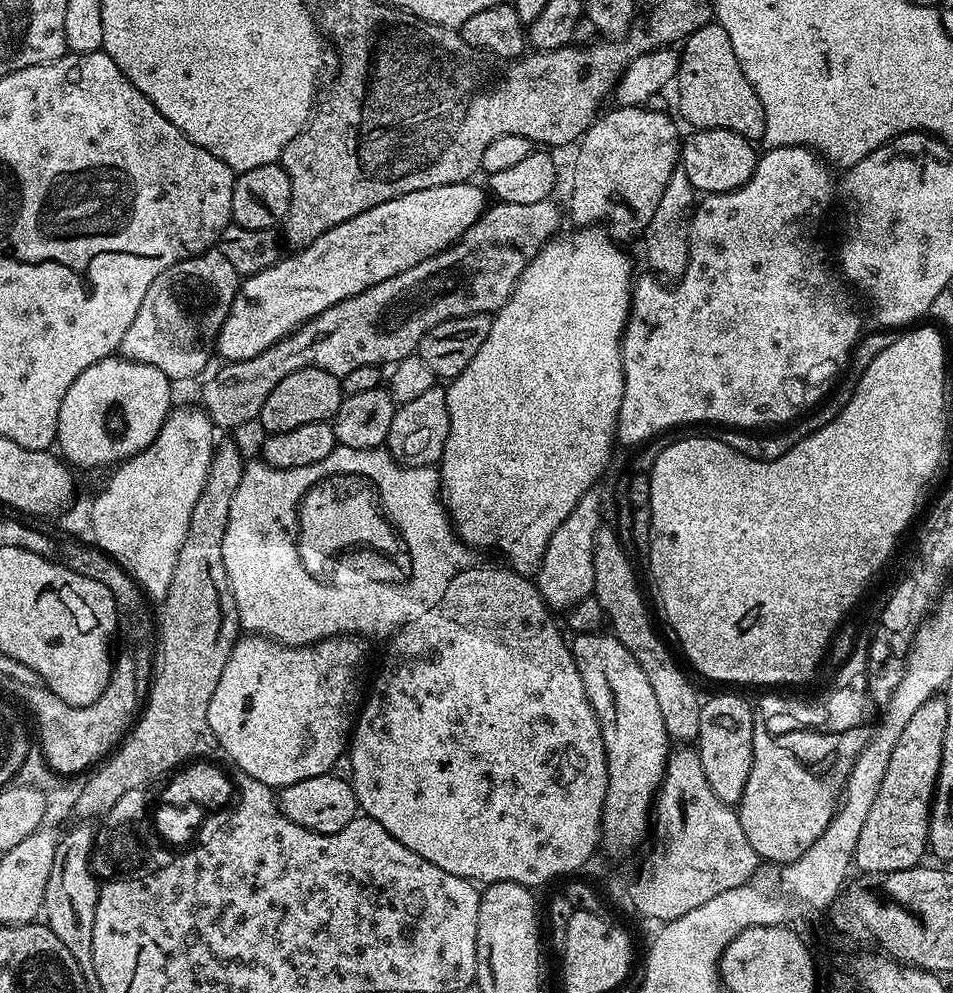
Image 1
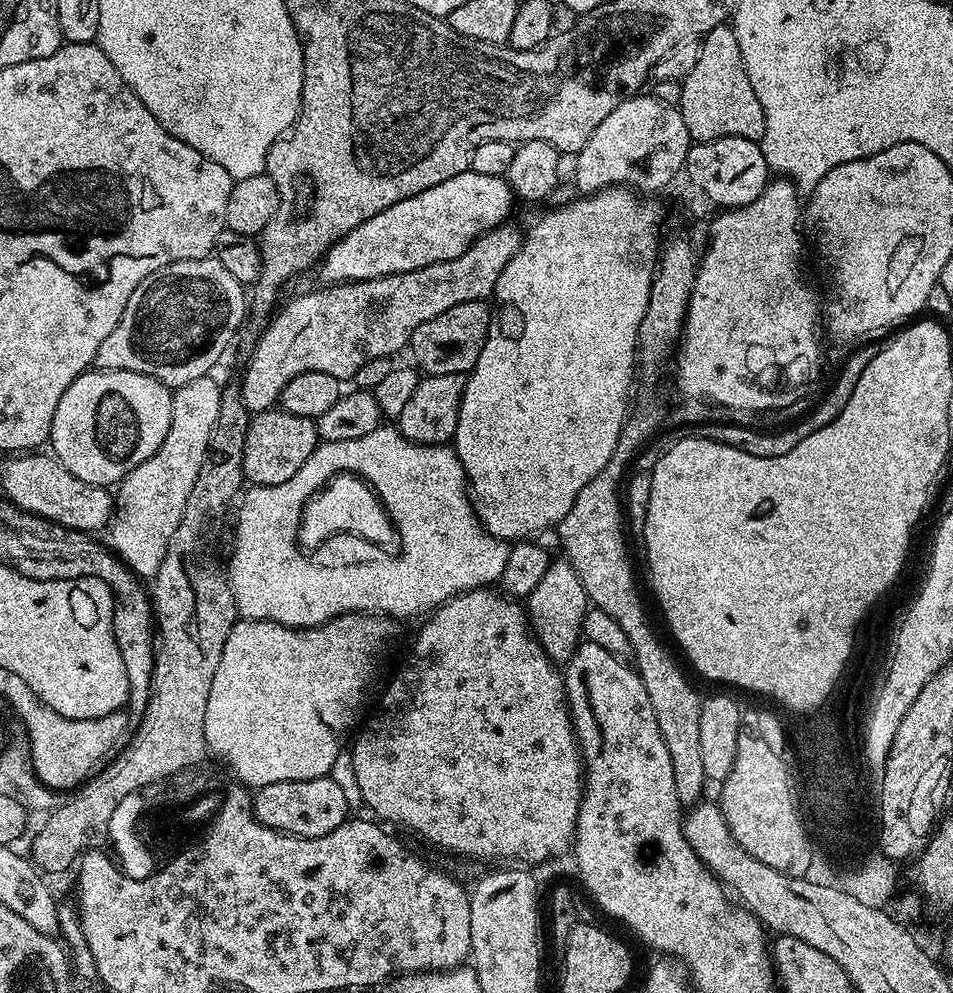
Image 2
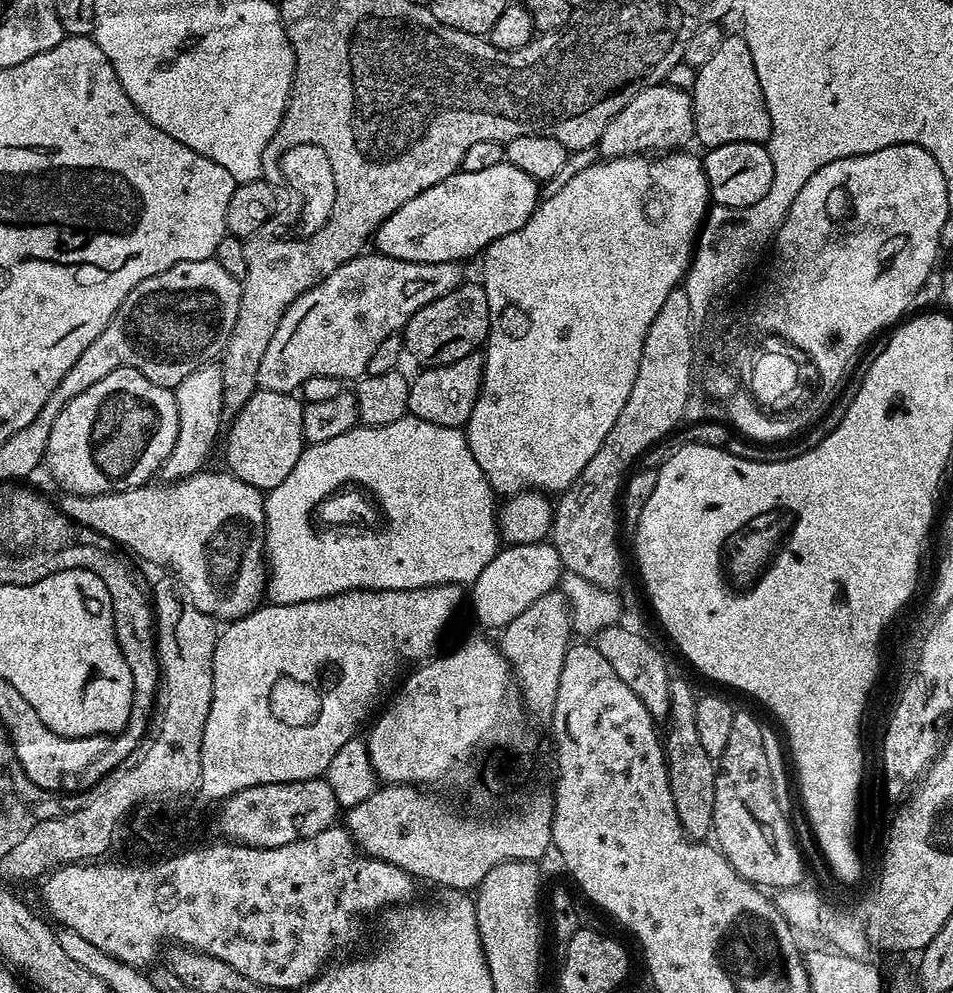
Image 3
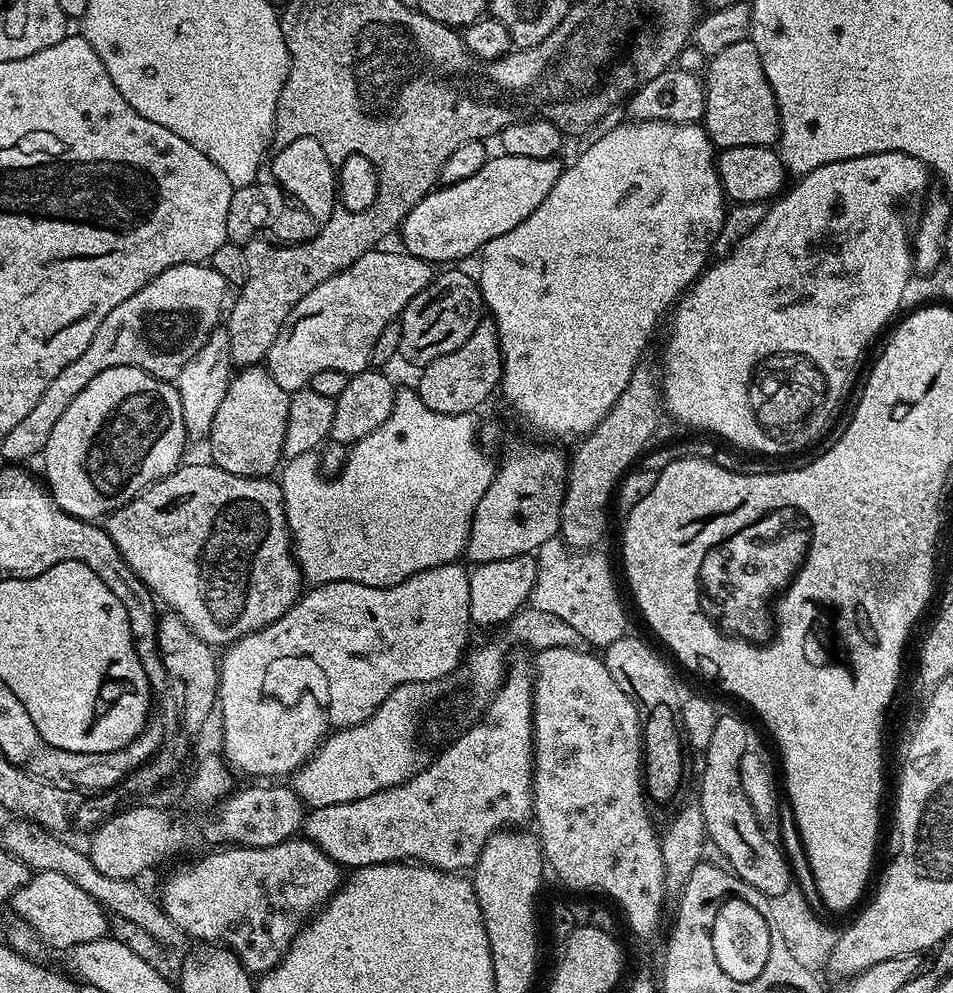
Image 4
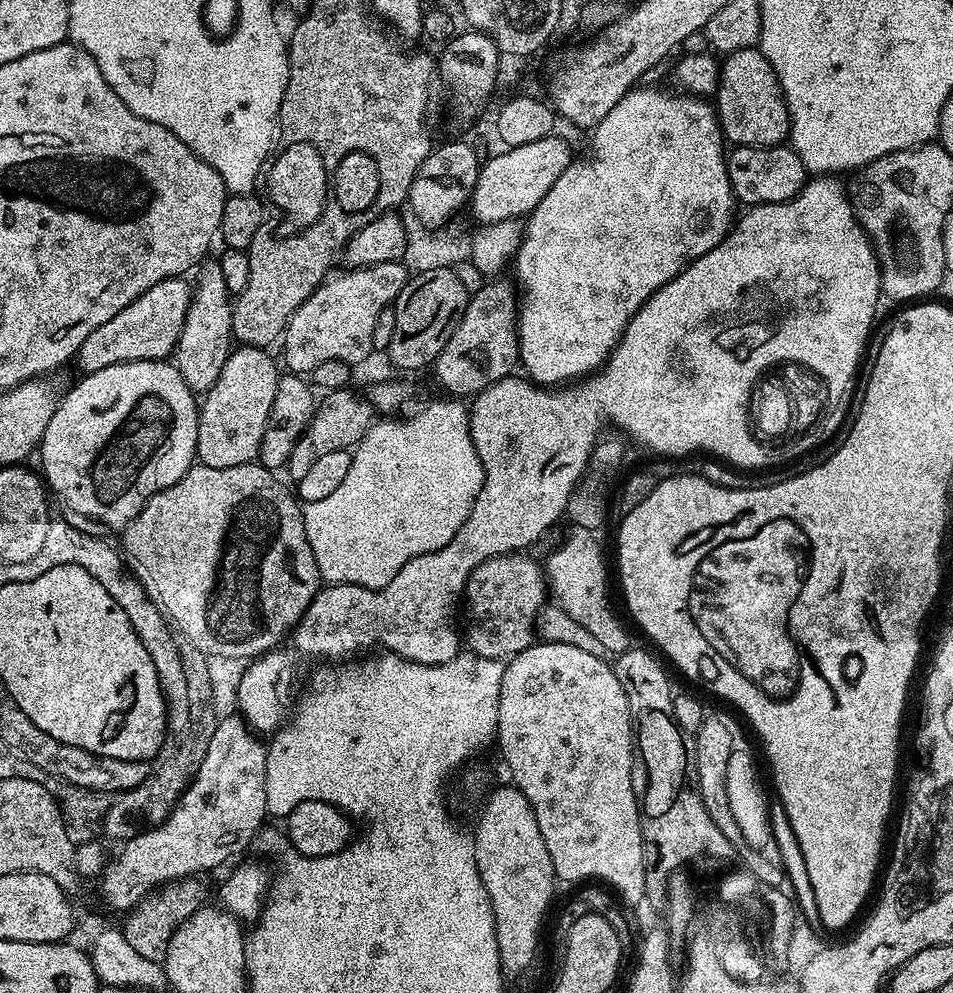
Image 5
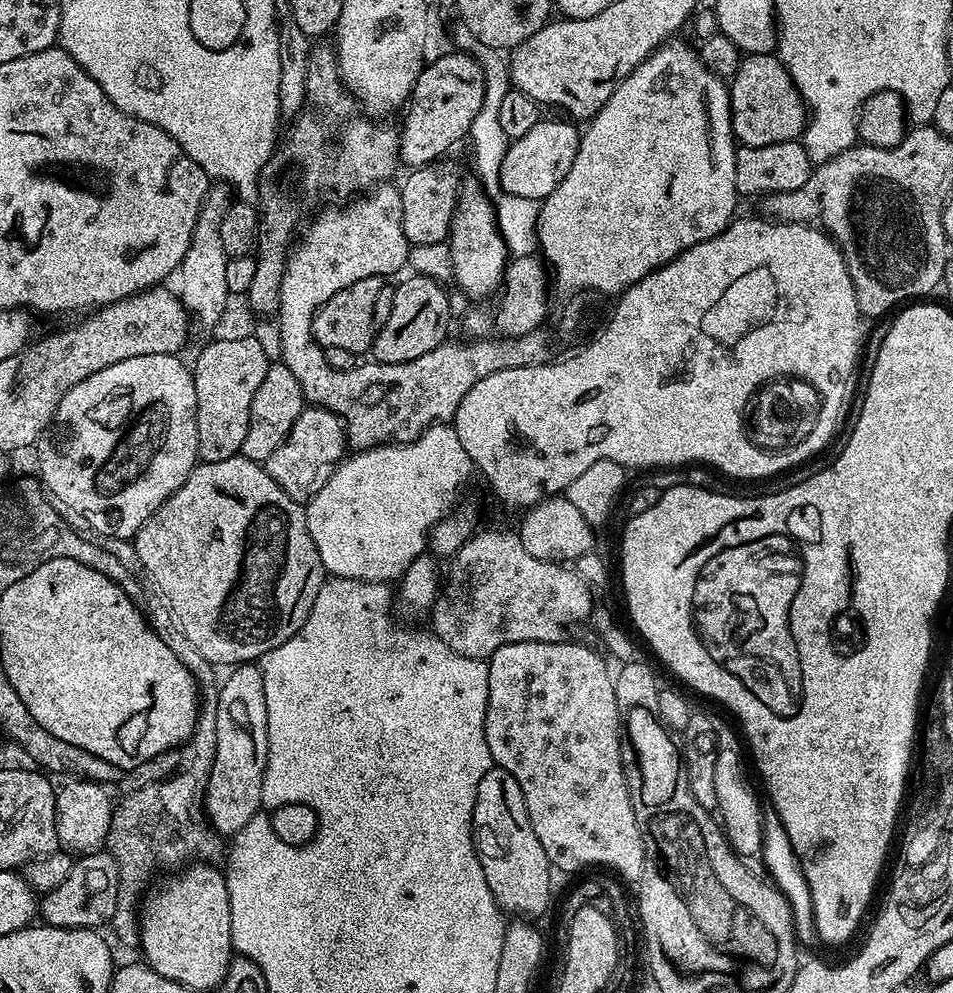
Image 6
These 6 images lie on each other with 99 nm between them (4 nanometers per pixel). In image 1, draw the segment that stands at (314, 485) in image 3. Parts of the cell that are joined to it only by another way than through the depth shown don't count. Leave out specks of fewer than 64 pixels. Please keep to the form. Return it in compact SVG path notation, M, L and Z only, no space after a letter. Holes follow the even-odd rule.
M338 446L330 454L326 454L322 462L297 468L272 468L263 462L245 463L244 477L232 499L228 525L222 538L222 558L228 571L228 584L232 587L234 602L240 611L241 629L248 634L267 636L269 640L277 640L279 644L293 646L316 644L337 634L391 637L393 632L400 631L401 626L414 622L414 618L422 618L426 610L433 608L442 598L442 594L446 594L446 586L450 586L456 574L473 567L472 556L473 549L457 536L456 529L448 519L448 509L444 506L440 490L439 471L432 466L400 464L384 446L370 450ZM340 468L344 468L344 472L368 472L368 476L376 476L376 484L380 484L380 492L384 492L384 500L388 500L388 512L392 512L392 516L400 520L400 528L404 528L404 536L408 536L408 544L412 544L412 556L416 556L416 580L412 580L412 588L328 592L328 588L312 584L312 580L308 580L308 576L300 572L300 564L296 564L296 548L292 548L292 508L302 508L304 488L312 488L312 480L316 480L316 476L324 476L324 472L340 472Z

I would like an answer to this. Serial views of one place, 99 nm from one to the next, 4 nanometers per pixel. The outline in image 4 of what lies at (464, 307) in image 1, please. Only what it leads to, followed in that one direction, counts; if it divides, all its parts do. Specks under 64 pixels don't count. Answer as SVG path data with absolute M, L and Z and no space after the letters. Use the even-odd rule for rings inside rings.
M373 250L362 254L358 262L354 262L346 270L334 274L322 286L314 286L294 310L286 318L282 330L278 330L278 338L274 338L274 346L270 346L270 354L266 367L274 382L282 386L289 394L307 388L310 378L321 370L342 370L350 378L358 372L369 371L372 364L374 342L378 342L378 334L386 330L386 326L393 323L403 312L404 307L431 282L434 268L429 261L412 256L403 250L397 252L380 252Z

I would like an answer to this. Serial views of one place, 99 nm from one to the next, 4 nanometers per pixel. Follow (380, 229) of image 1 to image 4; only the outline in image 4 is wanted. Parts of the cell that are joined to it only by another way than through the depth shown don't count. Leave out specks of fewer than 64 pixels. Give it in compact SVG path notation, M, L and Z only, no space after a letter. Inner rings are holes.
M496 154L477 172L470 174L470 178L437 187L424 196L401 222L398 236L404 239L403 251L436 266L460 262L456 260L464 260L467 256L475 257L485 244L514 230L518 222L526 222L526 218L542 206L560 177L562 164L558 161L556 158Z

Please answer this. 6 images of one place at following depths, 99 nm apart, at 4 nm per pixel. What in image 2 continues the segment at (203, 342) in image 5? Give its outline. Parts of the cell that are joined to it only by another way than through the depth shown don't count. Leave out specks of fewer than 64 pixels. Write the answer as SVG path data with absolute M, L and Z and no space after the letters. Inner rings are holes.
M211 375L194 378L172 392L170 430L158 450L142 466L134 466L130 474L118 485L114 515L106 529L107 547L119 556L140 578L151 578L166 558L166 546L182 522L186 498L194 490L202 458L210 446L210 430L218 418L221 385L212 381Z

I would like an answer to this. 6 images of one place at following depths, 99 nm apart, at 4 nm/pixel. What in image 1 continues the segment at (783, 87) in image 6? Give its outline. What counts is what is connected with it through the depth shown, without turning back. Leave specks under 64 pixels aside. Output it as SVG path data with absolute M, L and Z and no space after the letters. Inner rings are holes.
M710 22L682 41L679 49L680 65L676 71L674 104L680 107L679 119L693 124L693 129L713 128L714 130L734 130L753 142L763 141L766 118L754 86L742 74L742 66L730 46L730 34L722 26Z

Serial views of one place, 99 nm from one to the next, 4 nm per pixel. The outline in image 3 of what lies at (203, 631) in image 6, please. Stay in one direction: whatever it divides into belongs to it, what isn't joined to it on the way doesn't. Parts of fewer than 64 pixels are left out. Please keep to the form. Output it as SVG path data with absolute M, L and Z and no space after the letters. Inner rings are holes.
M201 470L192 476L187 476L185 480L158 482L155 483L157 485L154 488L152 488L153 486L145 486L122 490L121 492L107 492L97 496L68 494L63 497L64 501L59 501L58 507L75 524L80 525L81 529L88 531L89 528L90 531L97 532L98 535L105 536L106 539L113 540L114 543L121 544L124 548L129 548L134 555L141 556L142 559L149 560L152 564L165 564L166 567L173 568L176 571L174 576L178 581L179 587L186 593L187 599L194 606L198 606L198 610L202 610L217 622L235 622L241 620L244 616L250 615L256 608L261 607L262 601L266 596L266 557L264 555L264 527L266 526L266 514L264 513L265 493L259 488L242 482L227 470L221 470L221 472L208 471Z

